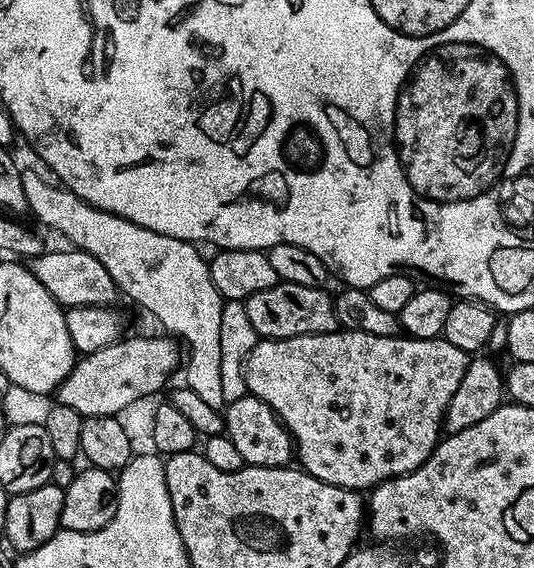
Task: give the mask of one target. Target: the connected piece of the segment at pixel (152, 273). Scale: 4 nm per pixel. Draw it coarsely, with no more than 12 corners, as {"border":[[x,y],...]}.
{"border":[[21,176],[30,217],[101,260],[222,407],[225,299],[200,247]]}

